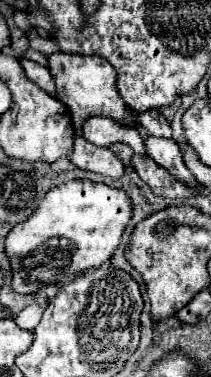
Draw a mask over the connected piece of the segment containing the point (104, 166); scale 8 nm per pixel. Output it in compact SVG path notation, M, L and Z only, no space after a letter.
M76 137L70 161L80 169L88 169L114 179L118 179L124 173L122 161L108 147L96 147L84 137Z

